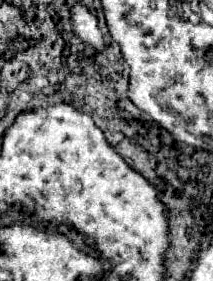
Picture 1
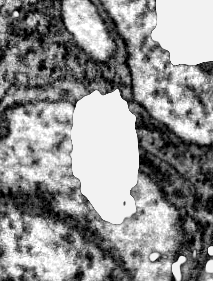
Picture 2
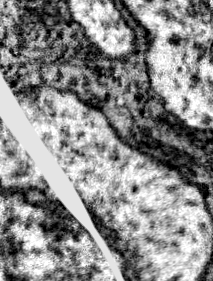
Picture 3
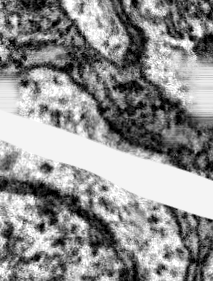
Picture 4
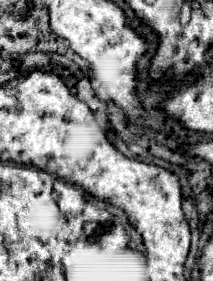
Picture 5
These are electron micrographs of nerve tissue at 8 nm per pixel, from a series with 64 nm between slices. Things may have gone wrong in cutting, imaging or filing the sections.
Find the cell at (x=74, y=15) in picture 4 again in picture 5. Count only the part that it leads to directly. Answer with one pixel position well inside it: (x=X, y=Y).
(x=97, y=29)

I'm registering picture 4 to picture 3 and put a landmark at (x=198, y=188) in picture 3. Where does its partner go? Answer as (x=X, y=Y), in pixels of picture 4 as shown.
(x=175, y=224)

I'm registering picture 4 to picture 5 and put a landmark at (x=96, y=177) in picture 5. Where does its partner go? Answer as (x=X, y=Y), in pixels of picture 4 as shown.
(x=92, y=188)

